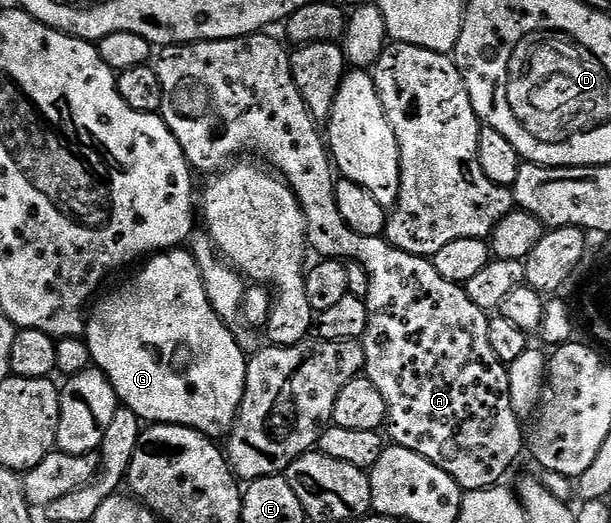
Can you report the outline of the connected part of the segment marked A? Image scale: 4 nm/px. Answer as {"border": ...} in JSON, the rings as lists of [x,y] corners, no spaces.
{"border":[[[259,34],[257,36],[241,36],[235,40],[205,40],[195,44],[176,44],[165,49],[162,61],[156,64],[159,80],[163,86],[163,106],[160,115],[166,121],[166,125],[172,130],[176,142],[184,150],[186,159],[190,161],[191,169],[199,173],[210,172],[217,173],[225,169],[235,158],[242,158],[245,152],[259,152],[262,156],[270,156],[269,163],[285,178],[286,182],[298,196],[302,203],[302,212],[306,216],[306,227],[308,229],[308,244],[311,249],[314,248],[322,258],[337,258],[343,262],[351,262],[361,265],[367,273],[367,289],[364,297],[366,307],[370,312],[369,324],[366,332],[362,337],[362,345],[365,350],[366,367],[364,369],[366,378],[373,382],[374,385],[384,395],[387,411],[386,430],[391,440],[397,447],[412,450],[422,457],[428,458],[434,465],[438,466],[445,473],[448,473],[453,480],[457,482],[463,491],[474,491],[476,489],[493,488],[499,485],[501,480],[519,458],[521,452],[524,452],[525,435],[520,423],[521,417],[512,408],[509,367],[496,358],[496,352],[491,344],[491,330],[489,315],[482,308],[476,306],[467,296],[466,289],[463,285],[453,283],[442,278],[436,270],[433,261],[427,257],[410,255],[407,251],[392,247],[385,237],[382,236],[361,236],[356,234],[348,226],[341,214],[340,206],[334,193],[336,183],[336,169],[332,163],[332,157],[328,151],[327,141],[318,133],[319,121],[316,119],[309,106],[304,102],[302,92],[298,89],[296,78],[290,65],[291,53],[282,49],[283,41],[281,39],[273,40],[270,34]]]}

